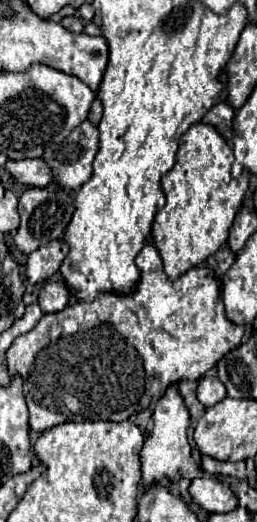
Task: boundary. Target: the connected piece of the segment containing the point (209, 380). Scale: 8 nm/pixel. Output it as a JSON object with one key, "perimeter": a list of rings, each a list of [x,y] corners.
{"perimeter":[[[205,375],[199,379],[199,387],[197,387],[197,399],[205,405],[205,407],[213,407],[215,403],[219,403],[221,399],[227,397],[227,389],[225,385],[211,375]]]}

